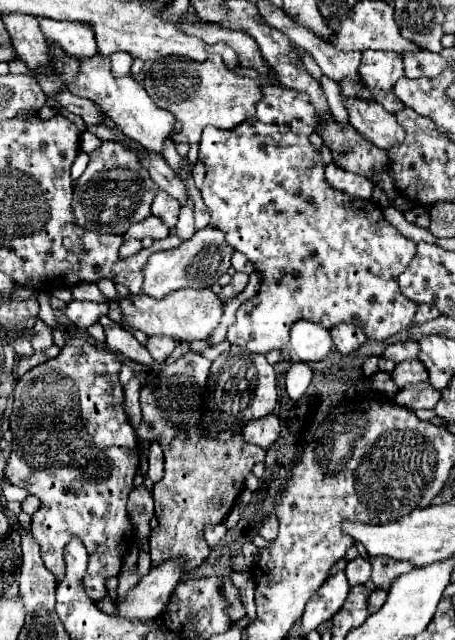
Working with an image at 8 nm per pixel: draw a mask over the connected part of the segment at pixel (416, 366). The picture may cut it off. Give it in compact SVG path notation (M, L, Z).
M406 360L396 364L396 368L392 370L392 378L400 388L404 388L406 384L428 382L428 372L420 360Z

